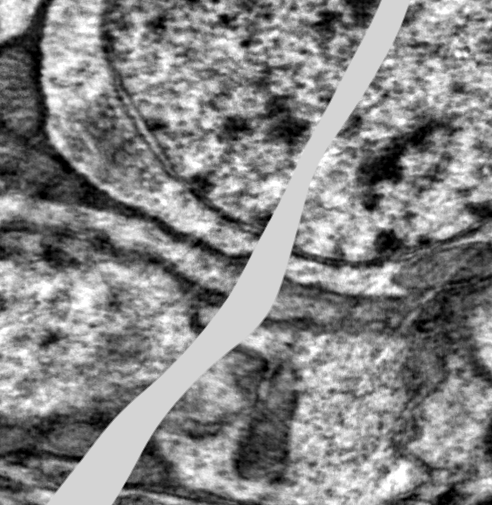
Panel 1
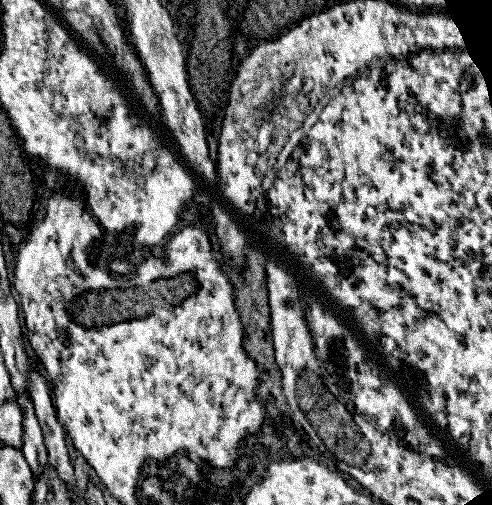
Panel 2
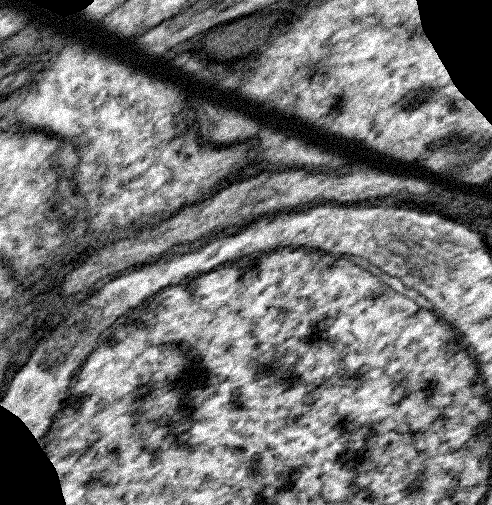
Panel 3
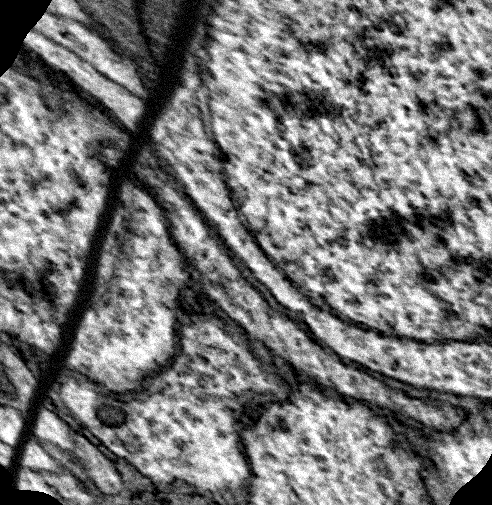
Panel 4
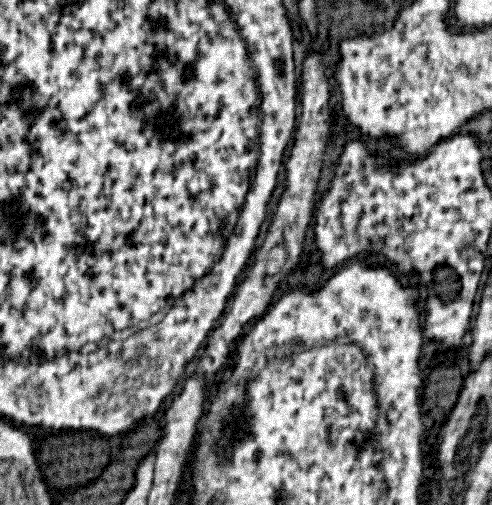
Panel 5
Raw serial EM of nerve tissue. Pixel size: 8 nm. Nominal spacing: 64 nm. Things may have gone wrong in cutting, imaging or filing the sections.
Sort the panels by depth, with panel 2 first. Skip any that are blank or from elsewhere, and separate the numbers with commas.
2, 1, 3, 5, 4

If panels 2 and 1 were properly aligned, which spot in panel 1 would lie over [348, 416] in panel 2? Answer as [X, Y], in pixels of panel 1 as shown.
[447, 251]

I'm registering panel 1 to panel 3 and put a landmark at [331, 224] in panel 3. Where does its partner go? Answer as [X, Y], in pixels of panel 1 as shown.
[176, 211]

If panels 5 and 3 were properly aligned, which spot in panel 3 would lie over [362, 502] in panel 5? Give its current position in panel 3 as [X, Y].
[370, 32]

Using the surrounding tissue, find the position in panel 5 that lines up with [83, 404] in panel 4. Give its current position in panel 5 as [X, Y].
[452, 311]

